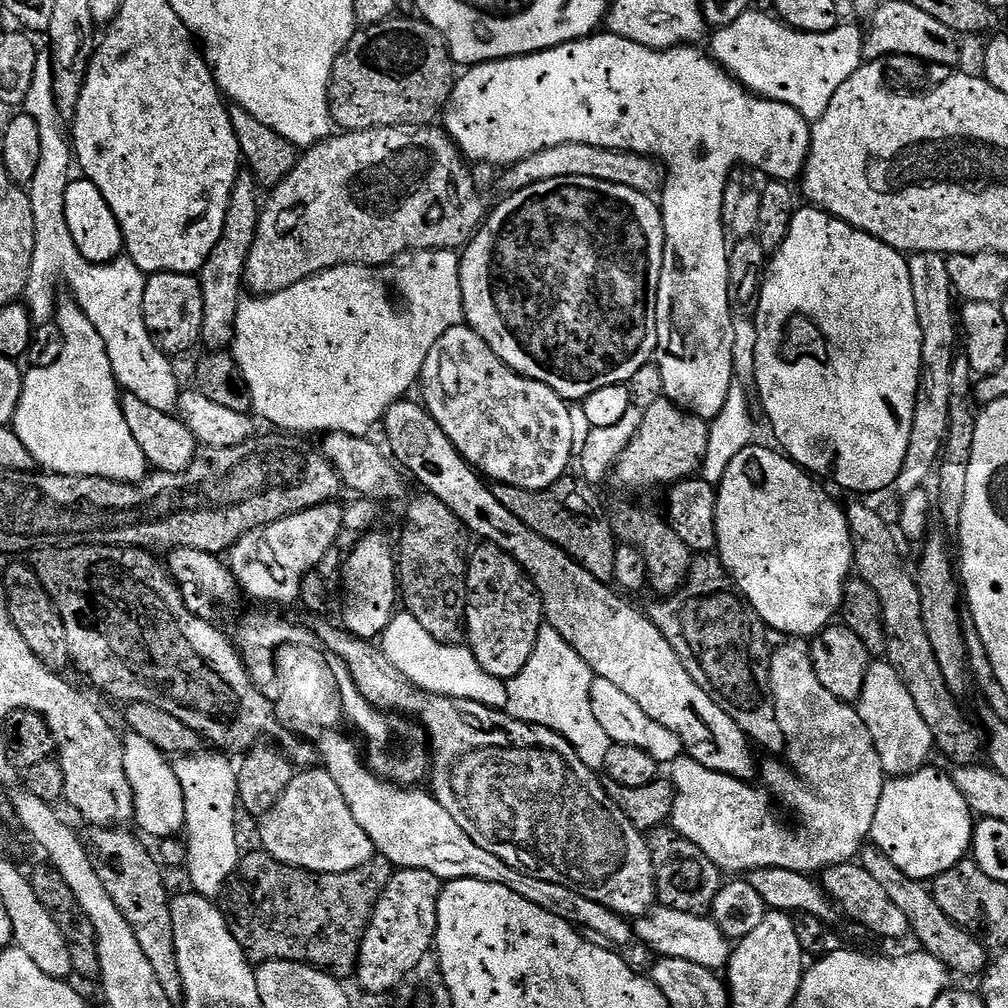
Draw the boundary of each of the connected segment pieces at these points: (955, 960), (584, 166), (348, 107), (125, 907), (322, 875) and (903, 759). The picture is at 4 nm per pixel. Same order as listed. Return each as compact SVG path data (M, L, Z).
M875 846L865 847L858 857L858 863L866 870L866 874L870 874L882 885L882 890L886 890L887 896L901 908L902 914L906 914L911 935L916 935L920 943L917 945L933 960L942 961L945 968L953 973L961 972L964 976L972 976L975 972L980 974L987 969L990 963L989 949L965 928L960 928L950 918L946 918L938 902L934 902L931 891L921 881L902 874L902 870L898 870L898 866L894 866L894 862L890 862L890 858L886 858L886 854L882 854Z
M585 144L550 146L538 154L530 154L524 160L519 160L505 172L508 173L505 176L503 173L502 184L504 180L503 191L508 194L522 190L526 186L534 186L538 182L550 182L550 178L594 178L598 182L630 186L630 190L638 190L645 194L659 193L662 188L662 172L652 157Z
M393 18L384 20L381 24L369 24L361 27L353 36L351 42L342 50L342 54L334 62L332 67L332 81L328 83L328 108L332 112L332 122L337 129L350 132L361 132L371 128L419 128L433 123L432 120L441 115L448 107L448 100L452 96L452 88L458 79L458 68L452 56L448 53L448 46L444 43L444 36L436 28L432 27L427 20L415 18L416 20L399 20Z
M124 826L93 827L91 831L86 836L86 844L92 851L90 860L98 870L98 878L102 878L102 886L106 886L106 894L114 898L114 906L118 906L126 922L130 922L130 930L134 930L134 938L138 938L138 946L142 946L142 954L146 954L166 998L170 998L173 1006L183 1005L184 987L178 954L174 950L172 900L168 896L167 886L164 885L165 873L159 862L152 857L151 847L147 843L144 845L145 841L135 831Z
M257 850L257 852L250 853L249 856L248 853L241 855L240 866L232 875L232 879L228 881L226 891L223 893L222 901L224 900L224 904L222 903L222 908L227 915L228 925L238 942L238 946L242 946L244 955L248 957L253 965L265 964L271 960L292 960L295 964L311 964L312 967L327 972L335 980L344 982L347 981L347 976L351 977L355 973L356 964L360 960L360 947L364 941L368 924L372 920L378 898L386 890L393 871L393 864L385 856L379 854L373 855L370 862L366 862L354 870L346 870L345 872L307 872L304 868L295 868L289 864L278 862L269 852Z
M869 663L858 711L866 730L870 730L874 738L878 758L882 758L882 766L889 777L910 776L929 763L928 755L934 752L930 726L926 726L922 714L918 714L918 706L914 706L910 690L906 690L902 678L891 664Z

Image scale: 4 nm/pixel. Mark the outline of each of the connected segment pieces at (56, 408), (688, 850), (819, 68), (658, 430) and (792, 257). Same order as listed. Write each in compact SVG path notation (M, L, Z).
M65 300L65 304L63 301L54 312L54 323L60 328L64 339L62 358L58 358L54 366L23 373L24 385L20 405L10 426L22 440L22 446L30 450L37 465L45 473L58 476L97 476L123 484L137 484L149 475L150 465L138 442L134 442L130 426L126 426L126 418L120 405L122 392L116 383L116 375L112 372L108 351L88 315L77 306L75 300Z
M671 826L653 828L647 841L659 903L670 910L682 910L686 914L703 916L711 913L714 898L722 887L722 869L710 862L710 858L706 858L706 854L702 854L694 842L678 834Z
M749 10L743 12L730 26L715 29L711 55L717 64L736 80L743 88L766 100L777 100L804 115L809 122L819 120L821 114L830 106L830 98L838 94L838 86L846 82L858 71L862 63L864 36L856 28L841 23L828 32L798 32L788 27L775 15Z
M661 398L654 402L649 409L643 411L644 417L638 426L638 434L626 446L626 450L620 455L620 461L614 469L614 481L620 488L629 488L632 492L644 492L647 488L667 489L669 486L695 477L701 471L705 463L706 442L708 441L709 421L679 408L672 400Z
M801 207L794 212L785 240L767 265L760 286L760 298L756 302L754 323L758 330L754 383L760 391L760 404L768 415L768 424L776 435L775 443L784 455L813 477L829 476L838 487L845 488L848 492L880 492L883 488L891 489L902 470L906 449L910 446L910 426L914 426L914 406L922 370L922 329L918 324L905 253L820 208Z

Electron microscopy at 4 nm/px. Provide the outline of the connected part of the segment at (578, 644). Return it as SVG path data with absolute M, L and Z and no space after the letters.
M412 398L394 402L386 410L382 421L383 428L384 436L388 439L387 451L391 459L405 473L408 471L424 487L421 489L427 495L446 502L446 506L454 510L454 514L473 537L481 536L479 539L483 543L498 546L516 559L520 569L532 580L536 593L544 603L544 619L547 627L558 630L558 634L562 634L562 638L592 667L593 673L599 679L614 682L614 686L618 686L622 694L634 698L634 702L638 702L638 706L642 706L642 710L646 710L646 714L654 718L654 722L666 726L670 734L678 734L678 738L684 743L684 752L694 762L727 776L747 780L752 778L756 772L752 758L752 751L754 751L752 741L738 726L738 722L734 722L734 718L730 718L730 714L726 714L726 710L722 710L722 706L718 706L718 702L714 702L714 698L710 698L710 694L706 694L706 690L702 690L702 686L698 686L698 682L690 678L686 666L682 666L678 654L674 654L674 646L666 642L666 638L660 633L660 628L654 626L654 622L647 614L641 609L639 612L634 605L627 604L623 600L625 597L619 591L613 590L605 581L594 578L590 570L574 562L574 558L565 554L558 545L534 534L530 526L514 518L514 514L510 514L510 510L506 510L506 506L498 502L495 491L485 483L480 473L464 461L462 454L458 454L450 438L446 438L442 426L434 422L434 418L423 403L416 401L415 404Z

